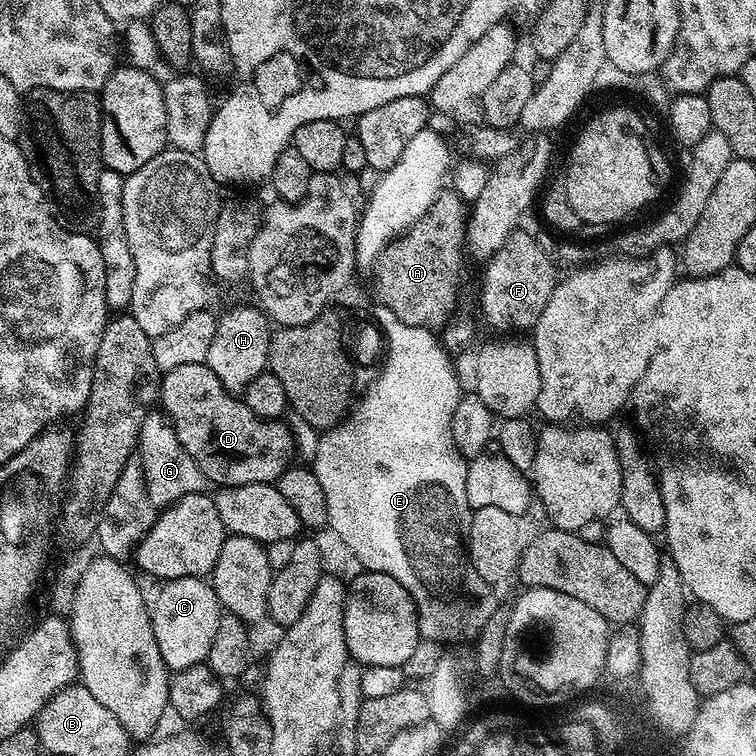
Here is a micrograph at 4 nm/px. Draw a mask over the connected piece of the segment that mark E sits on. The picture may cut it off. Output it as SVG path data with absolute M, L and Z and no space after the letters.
M392 312L384 317L384 328L386 338L396 343L393 349L388 350L392 357L400 362L397 365L396 373L389 374L384 380L373 379L369 383L369 388L365 390L364 397L361 400L359 397L355 401L354 407L345 415L344 419L321 435L324 437L316 444L316 461L311 461L310 467L318 478L318 486L322 486L322 494L326 494L330 528L336 531L337 538L356 555L356 560L361 564L359 566L361 569L390 574L390 578L397 580L408 591L416 602L416 617L420 623L421 637L425 640L439 642L447 642L446 640L468 642L479 635L483 627L486 626L487 620L498 612L498 606L496 606L495 598L492 597L493 585L480 580L469 560L461 529L460 532L456 529L456 515L459 514L460 507L463 509L468 503L466 498L468 460L456 448L451 432L451 418L454 417L455 408L458 406L462 395L460 380L456 377L456 372L452 369L451 362L448 361L450 359L449 353L441 347L437 337L429 329L416 328L413 324L403 324Z

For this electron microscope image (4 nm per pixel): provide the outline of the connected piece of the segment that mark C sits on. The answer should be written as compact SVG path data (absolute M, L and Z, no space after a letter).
M203 577L165 581L154 602L150 604L151 626L160 654L167 667L174 672L203 663L209 654L220 626L222 609L216 591Z

